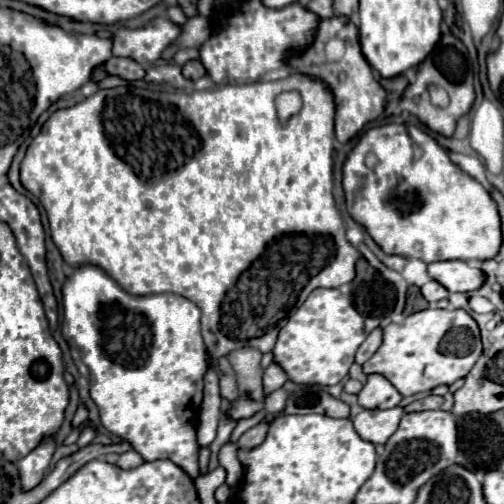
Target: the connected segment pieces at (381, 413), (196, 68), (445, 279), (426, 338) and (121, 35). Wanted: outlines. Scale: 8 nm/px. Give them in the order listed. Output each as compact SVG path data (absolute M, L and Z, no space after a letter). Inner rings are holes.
M392 407L392 409L376 409L376 411L360 411L354 421L354 429L360 433L362 439L370 443L386 443L390 435L396 431L404 409Z
M188 61L188 63L182 65L182 75L186 79L190 79L190 81L196 81L196 79L200 79L200 77L206 75L206 69L202 67L200 61Z
M436 261L428 265L428 273L452 293L476 291L486 281L486 275L480 271L480 267L468 261Z
M424 309L408 315L400 325L384 327L380 349L364 363L364 373L384 375L404 397L430 391L438 385L452 385L464 377L482 355L480 329L464 309ZM454 331L456 335L448 333ZM466 353L466 355L460 355Z
M154 17L152 27L138 27L138 29L118 29L112 41L112 53L116 57L130 57L144 63L154 63L160 59L162 51L178 39L178 27L168 17Z

